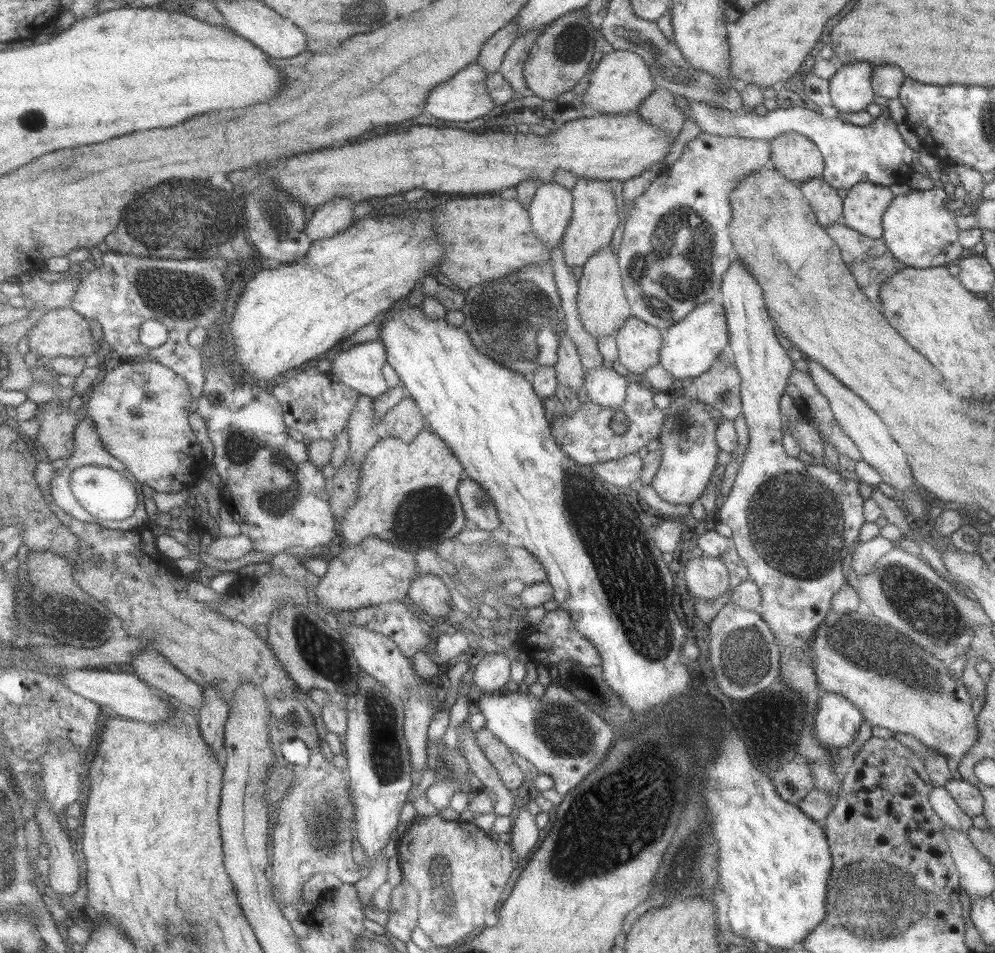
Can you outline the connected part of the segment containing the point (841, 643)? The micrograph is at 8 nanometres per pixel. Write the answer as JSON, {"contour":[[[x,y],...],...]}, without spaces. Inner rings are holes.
{"contour":[[[830,610],[815,627],[806,652],[812,658],[817,686],[823,688],[824,693],[832,692],[851,702],[870,725],[887,728],[894,733],[912,734],[945,758],[961,760],[963,753],[976,741],[978,734],[976,718],[971,711],[972,699],[960,679],[950,676],[946,662],[937,660],[887,623],[861,616],[857,611],[836,613]]]}

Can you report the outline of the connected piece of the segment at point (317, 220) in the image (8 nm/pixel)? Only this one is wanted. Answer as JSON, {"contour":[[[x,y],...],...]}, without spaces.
{"contour":[[[337,197],[314,211],[307,225],[307,234],[312,242],[331,238],[350,227],[355,218],[357,203],[349,197]]]}

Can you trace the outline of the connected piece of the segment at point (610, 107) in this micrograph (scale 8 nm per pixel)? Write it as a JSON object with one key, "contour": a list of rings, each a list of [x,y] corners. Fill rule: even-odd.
{"contour":[[[623,49],[604,54],[589,78],[589,87],[583,94],[584,103],[597,113],[625,114],[637,111],[641,102],[656,88],[650,69],[641,56]]]}

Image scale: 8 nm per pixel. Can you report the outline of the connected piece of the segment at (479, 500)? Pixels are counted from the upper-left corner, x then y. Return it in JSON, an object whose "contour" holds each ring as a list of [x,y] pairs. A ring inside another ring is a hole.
{"contour":[[[467,476],[459,485],[460,499],[466,511],[466,517],[481,530],[503,529],[504,524],[494,498],[473,478]]]}

